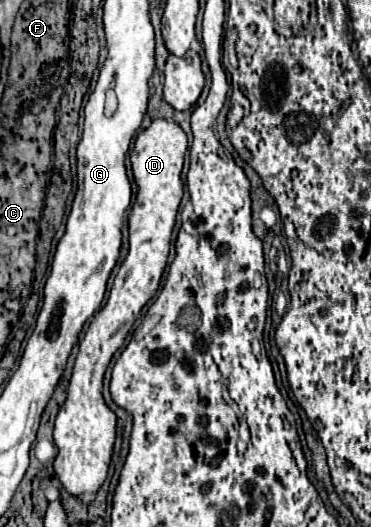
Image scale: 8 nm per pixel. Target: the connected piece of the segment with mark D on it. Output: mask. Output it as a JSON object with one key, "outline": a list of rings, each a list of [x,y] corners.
{"outline":[[[154,119],[150,127],[136,137],[134,143],[130,163],[138,193],[128,217],[128,255],[114,277],[106,305],[94,315],[90,327],[84,333],[74,363],[68,397],[58,411],[54,425],[54,443],[58,447],[54,471],[64,489],[72,495],[94,495],[108,475],[116,435],[116,415],[104,403],[102,379],[112,355],[122,347],[142,307],[154,297],[160,285],[160,277],[168,261],[170,235],[174,229],[178,205],[184,195],[180,171],[186,149],[186,133],[178,123],[168,119]]]}

